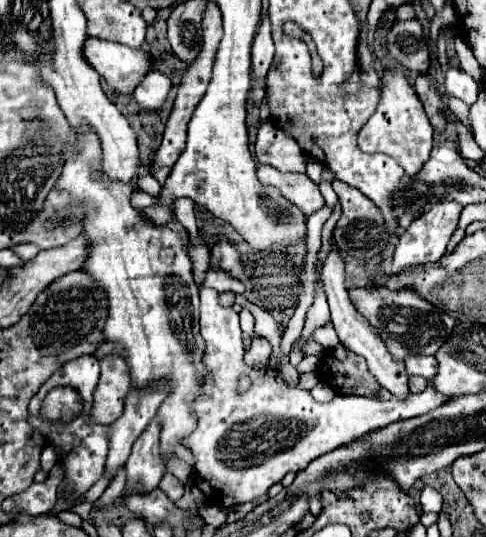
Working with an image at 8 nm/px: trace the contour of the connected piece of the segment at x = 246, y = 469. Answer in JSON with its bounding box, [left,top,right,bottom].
[182,288,450,508]

